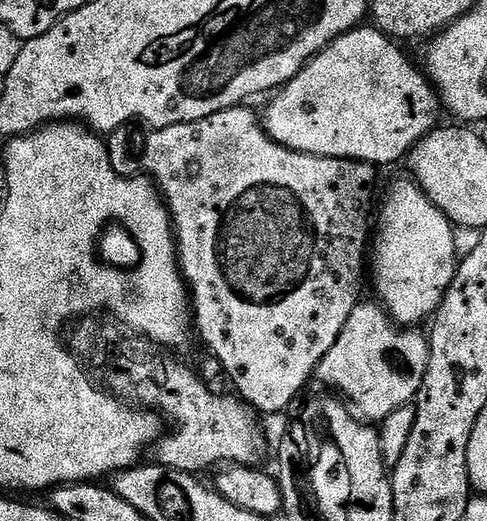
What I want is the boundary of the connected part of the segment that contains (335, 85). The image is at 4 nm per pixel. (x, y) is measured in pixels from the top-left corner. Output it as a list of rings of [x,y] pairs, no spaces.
[[[361,26],[342,34],[271,97],[273,100],[269,102],[268,109],[262,112],[265,132],[295,152],[360,160],[373,166],[396,164],[399,160],[401,163],[415,144],[436,131],[441,123],[442,103],[427,71],[417,61],[416,65],[399,47],[403,48],[375,26]]]

